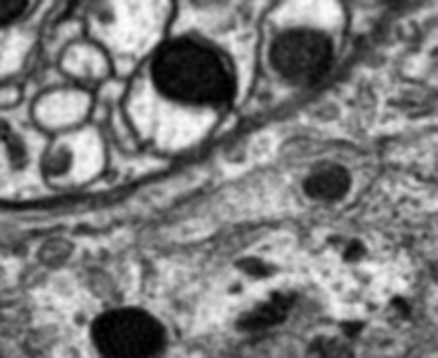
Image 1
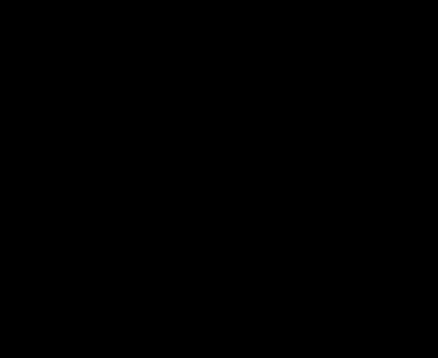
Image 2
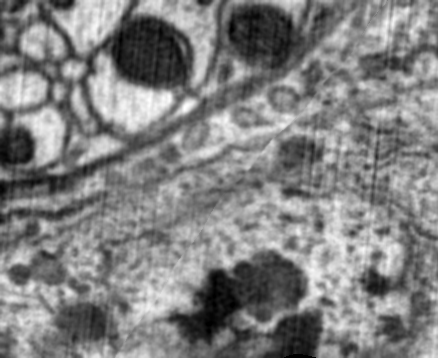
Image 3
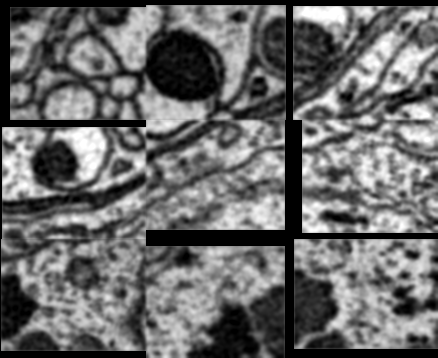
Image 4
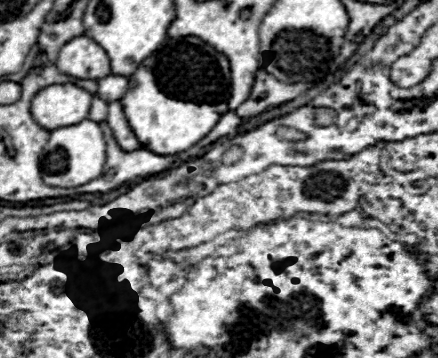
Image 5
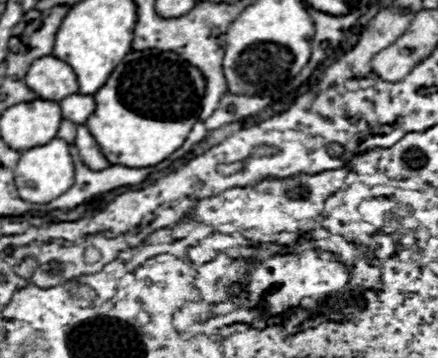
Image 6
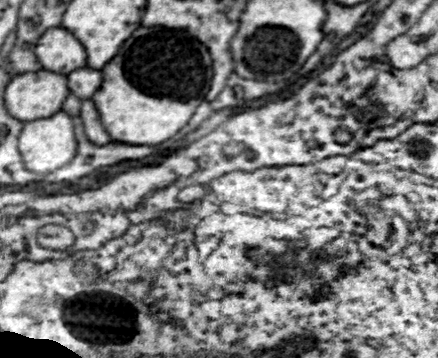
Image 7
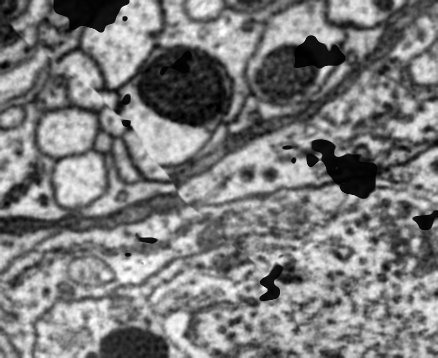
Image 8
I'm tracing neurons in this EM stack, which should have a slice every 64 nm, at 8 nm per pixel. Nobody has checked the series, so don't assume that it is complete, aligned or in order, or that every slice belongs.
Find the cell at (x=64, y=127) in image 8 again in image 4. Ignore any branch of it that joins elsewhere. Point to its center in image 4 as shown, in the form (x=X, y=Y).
(x=74, y=103)

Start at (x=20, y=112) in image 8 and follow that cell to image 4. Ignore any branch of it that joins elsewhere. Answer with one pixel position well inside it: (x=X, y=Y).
(x=19, y=93)

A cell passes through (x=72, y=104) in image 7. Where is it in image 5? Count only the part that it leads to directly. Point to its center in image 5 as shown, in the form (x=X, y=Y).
(x=98, y=109)

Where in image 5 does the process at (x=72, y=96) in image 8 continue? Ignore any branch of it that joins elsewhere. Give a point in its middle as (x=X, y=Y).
(x=81, y=58)

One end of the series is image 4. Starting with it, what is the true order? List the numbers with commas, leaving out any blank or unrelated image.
4, 3, 5, 1, 6, 7, 8

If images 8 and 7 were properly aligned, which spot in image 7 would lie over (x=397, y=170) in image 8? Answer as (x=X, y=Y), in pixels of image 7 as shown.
(x=379, y=154)

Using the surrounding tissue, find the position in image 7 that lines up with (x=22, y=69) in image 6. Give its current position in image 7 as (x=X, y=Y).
(x=31, y=35)

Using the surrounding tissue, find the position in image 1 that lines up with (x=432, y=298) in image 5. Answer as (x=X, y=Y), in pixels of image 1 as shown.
(x=437, y=290)

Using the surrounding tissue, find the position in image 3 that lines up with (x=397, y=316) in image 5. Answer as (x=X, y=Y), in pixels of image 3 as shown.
(x=371, y=285)

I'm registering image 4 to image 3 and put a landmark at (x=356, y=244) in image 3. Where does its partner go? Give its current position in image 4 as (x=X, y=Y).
(x=384, y=266)

